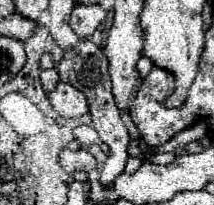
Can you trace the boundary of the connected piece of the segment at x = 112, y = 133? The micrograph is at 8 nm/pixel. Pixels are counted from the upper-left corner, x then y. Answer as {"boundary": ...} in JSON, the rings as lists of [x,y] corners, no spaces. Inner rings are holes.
{"boundary":[[[82,39],[76,47],[68,49],[64,53],[64,59],[56,65],[58,69],[58,75],[60,75],[60,81],[64,83],[70,83],[72,87],[80,89],[86,97],[88,97],[88,103],[90,103],[90,117],[92,117],[92,125],[94,129],[98,131],[100,135],[100,141],[104,141],[108,147],[110,147],[110,153],[108,153],[108,159],[100,171],[100,183],[108,185],[112,183],[122,171],[124,171],[124,165],[128,161],[128,141],[130,141],[130,135],[128,135],[128,129],[126,125],[122,125],[122,111],[116,107],[114,99],[112,99],[112,91],[110,91],[110,77],[108,77],[108,61],[106,61],[106,55],[102,51],[102,47],[94,45],[92,41],[88,39]]]}

